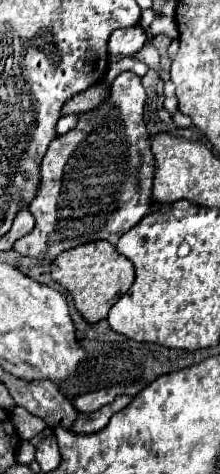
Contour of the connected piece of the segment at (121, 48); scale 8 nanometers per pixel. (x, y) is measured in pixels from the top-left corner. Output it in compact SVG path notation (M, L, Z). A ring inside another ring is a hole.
M139 25L129 27L129 29L117 29L111 33L107 49L109 49L109 55L133 57L135 51L139 51L145 41L147 41L147 37Z

